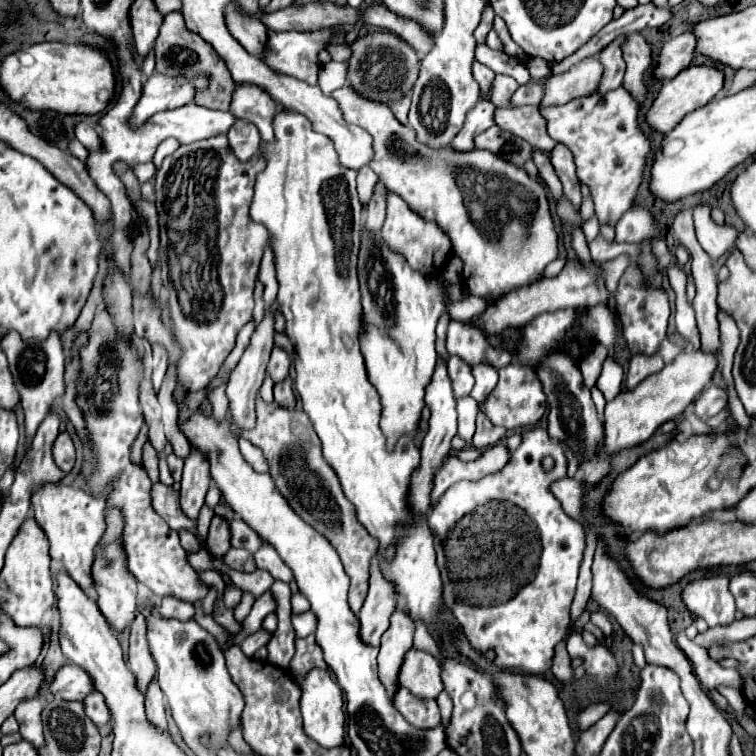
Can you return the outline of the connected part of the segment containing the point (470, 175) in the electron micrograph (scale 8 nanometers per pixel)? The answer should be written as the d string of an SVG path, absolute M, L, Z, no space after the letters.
M347 86L333 92L333 98L339 102L349 124L357 124L373 136L375 160L371 160L371 170L377 176L383 176L387 188L399 194L413 212L417 212L423 220L435 222L449 236L453 254L463 260L463 284L471 296L485 298L491 306L511 290L535 284L543 278L543 270L559 254L559 236L549 212L547 192L537 180L533 180L523 168L515 168L487 150L457 154L451 152L451 148L445 148L443 152L427 152L427 148L415 140L415 130L399 124L389 106L363 100Z

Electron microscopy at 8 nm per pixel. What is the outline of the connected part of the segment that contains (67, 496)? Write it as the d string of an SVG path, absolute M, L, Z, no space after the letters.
M41 484L33 492L31 508L35 522L47 534L51 546L51 558L69 572L69 576L81 586L81 590L91 594L93 592L91 568L95 562L95 546L105 532L103 496L91 496L81 488L69 488L63 484Z

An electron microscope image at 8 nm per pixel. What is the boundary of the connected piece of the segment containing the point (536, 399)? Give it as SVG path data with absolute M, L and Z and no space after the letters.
M511 362L509 366L499 370L499 384L481 402L481 412L493 424L503 426L507 430L537 424L545 414L545 408L547 408L547 396L543 392L543 386L539 382L535 370L533 368L523 368L523 364L519 364L519 362Z

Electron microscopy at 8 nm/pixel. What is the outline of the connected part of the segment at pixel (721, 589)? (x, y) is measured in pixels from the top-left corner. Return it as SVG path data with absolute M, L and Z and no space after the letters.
M707 574L689 582L681 598L689 612L701 616L709 626L729 624L735 616L735 600L729 592L727 574Z

